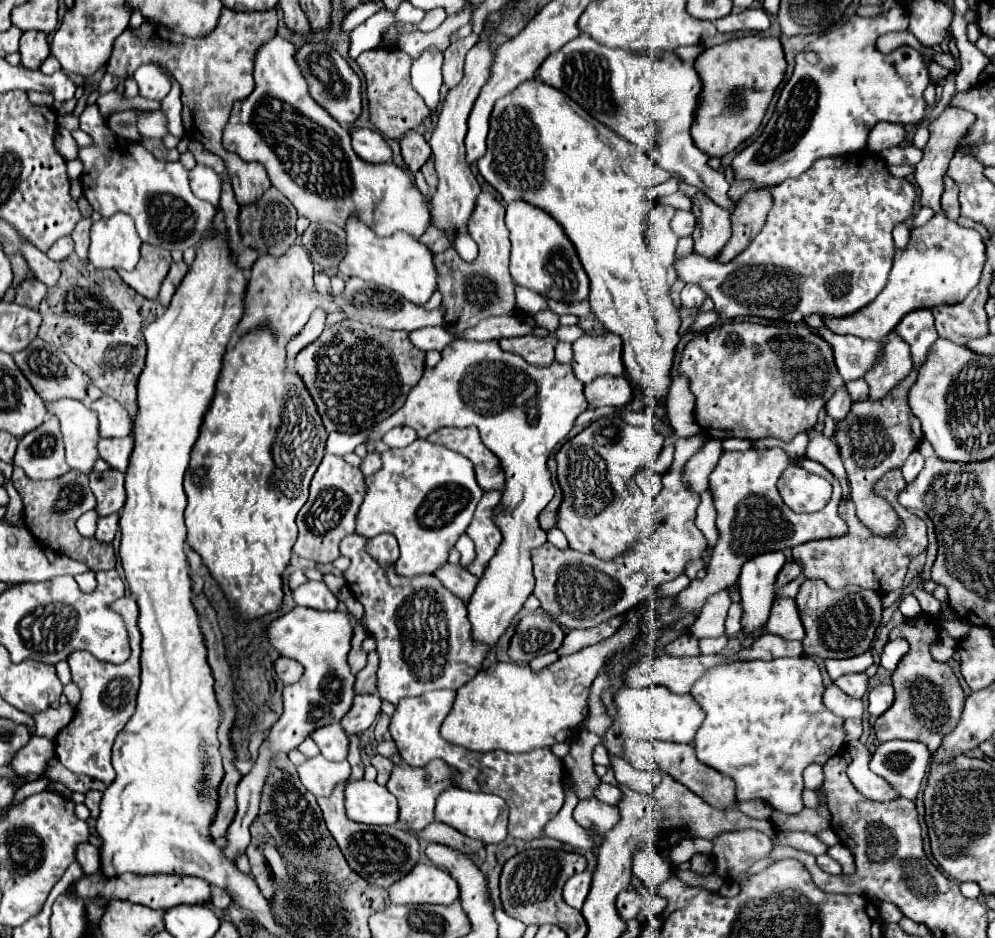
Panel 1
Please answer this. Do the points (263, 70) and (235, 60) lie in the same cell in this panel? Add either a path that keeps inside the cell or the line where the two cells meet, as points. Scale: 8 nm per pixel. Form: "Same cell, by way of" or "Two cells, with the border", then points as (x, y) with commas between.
Two cells, with the border (223, 140), (223, 132), (228, 124), (234, 103), (247, 99), (254, 92), (255, 78), (253, 78), (253, 66), (256, 51), (277, 34)

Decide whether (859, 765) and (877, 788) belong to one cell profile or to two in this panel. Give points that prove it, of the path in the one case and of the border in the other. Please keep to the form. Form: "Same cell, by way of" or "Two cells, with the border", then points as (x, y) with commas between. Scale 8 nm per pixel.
Same cell, by way of (869, 776)

